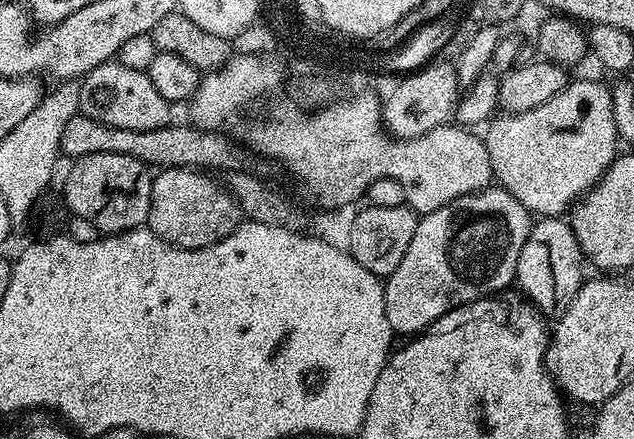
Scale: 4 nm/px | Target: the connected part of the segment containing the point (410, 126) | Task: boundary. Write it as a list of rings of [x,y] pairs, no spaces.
[[[431,61],[419,70],[404,74],[399,84],[382,100],[383,126],[396,139],[416,139],[429,129],[444,126],[452,118],[461,94],[454,66],[447,61]]]

